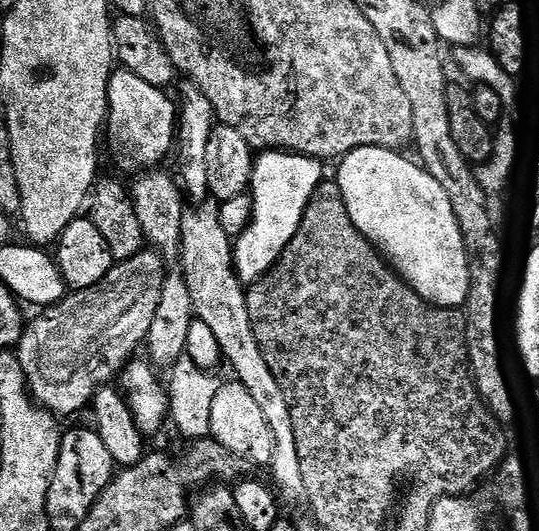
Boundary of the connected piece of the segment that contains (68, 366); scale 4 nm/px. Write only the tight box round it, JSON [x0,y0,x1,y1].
[16,248,168,418]

